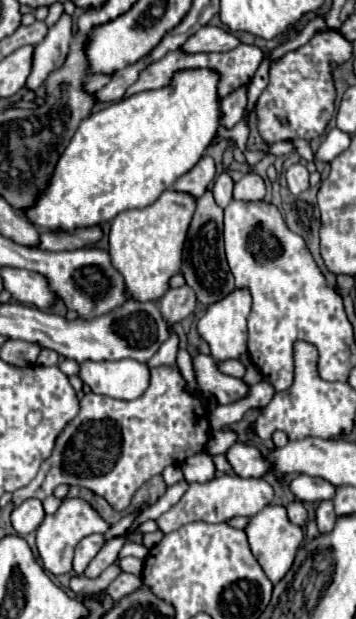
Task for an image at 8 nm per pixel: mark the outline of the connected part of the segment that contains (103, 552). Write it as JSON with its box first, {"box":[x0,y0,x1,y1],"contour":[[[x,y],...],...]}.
{"box":[85,538,127,578],"contour":[[[113,538],[113,540],[107,540],[107,544],[99,550],[99,554],[91,560],[91,564],[87,566],[85,570],[85,576],[87,578],[97,578],[107,566],[111,566],[115,560],[117,560],[117,554],[121,550],[121,546],[125,544],[127,540],[125,538]]]}

